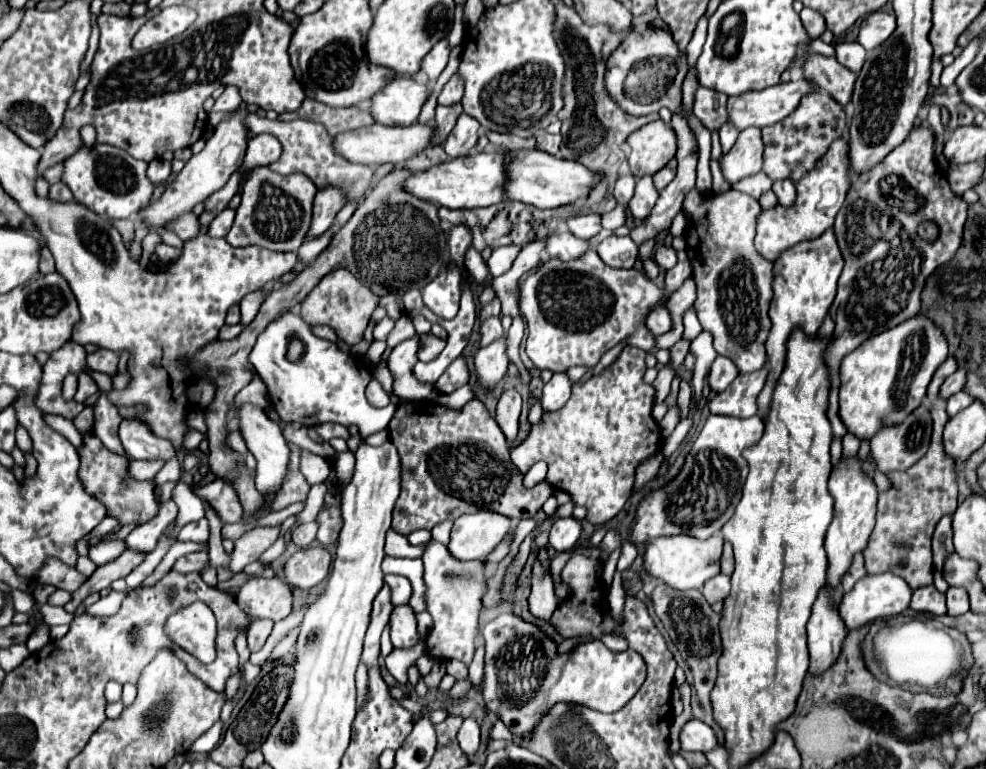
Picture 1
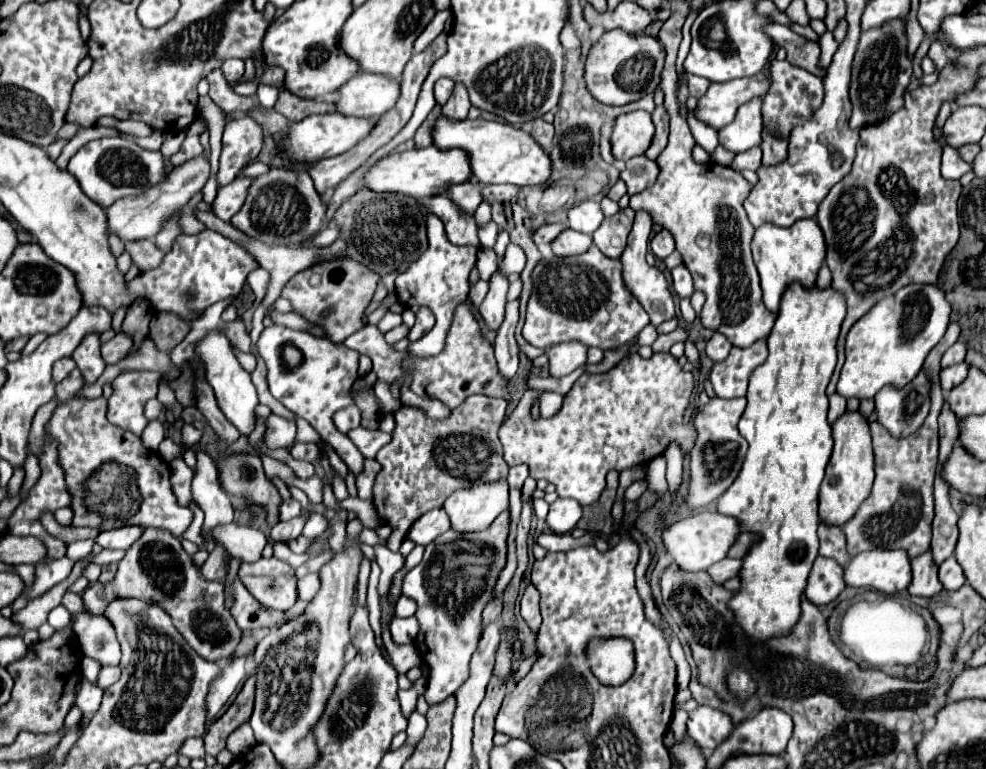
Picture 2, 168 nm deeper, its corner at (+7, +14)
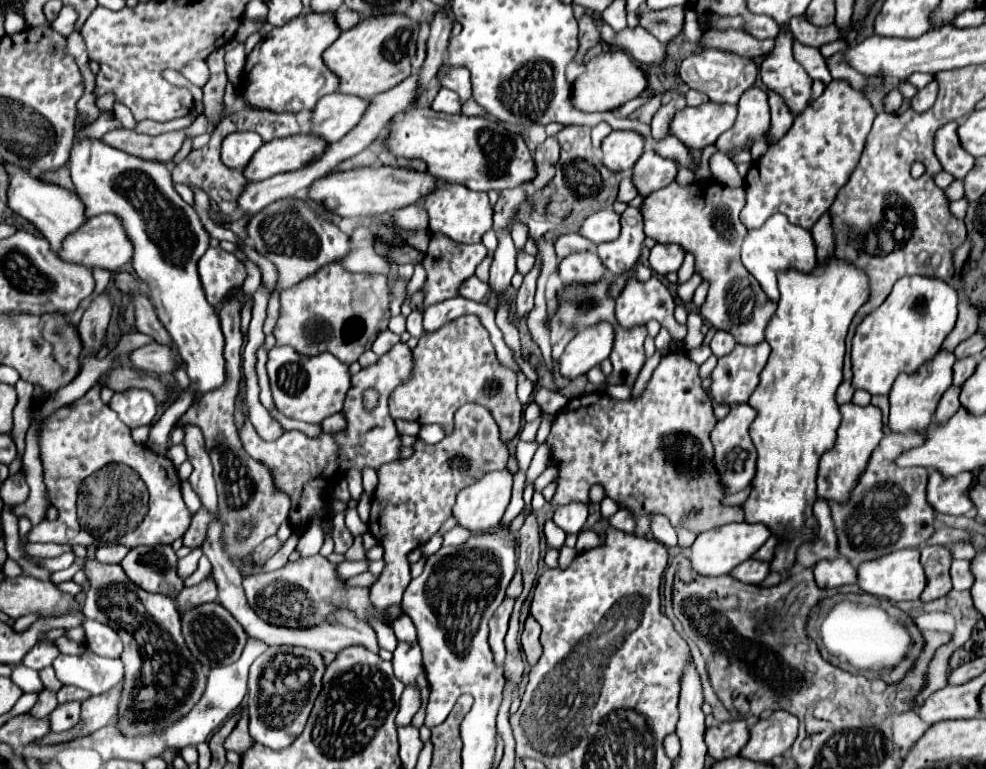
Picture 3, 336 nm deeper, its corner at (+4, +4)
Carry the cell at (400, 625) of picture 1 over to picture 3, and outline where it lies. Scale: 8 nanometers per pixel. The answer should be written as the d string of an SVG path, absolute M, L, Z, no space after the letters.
M398 642L392 658L394 674L402 684L416 684L416 676L424 672L418 642Z

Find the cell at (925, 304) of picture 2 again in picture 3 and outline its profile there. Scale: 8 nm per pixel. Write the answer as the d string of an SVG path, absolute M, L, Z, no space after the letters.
M906 276L900 278L888 298L882 306L878 306L872 314L868 314L860 326L856 328L856 334L852 338L852 388L854 390L866 390L872 396L874 394L888 394L892 382L898 374L914 374L918 368L932 360L944 342L944 338L952 332L956 322L956 304L958 294L954 288L950 288L946 282L938 278L924 278L924 276Z

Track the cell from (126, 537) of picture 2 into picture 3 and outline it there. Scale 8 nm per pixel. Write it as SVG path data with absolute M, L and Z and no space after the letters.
M112 544L112 546L98 546L96 550L96 560L104 562L104 564L120 564L122 558L130 552L128 546L120 546L120 544Z

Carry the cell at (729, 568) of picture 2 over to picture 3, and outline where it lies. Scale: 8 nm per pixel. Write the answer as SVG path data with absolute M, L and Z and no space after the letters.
M746 560L730 574L732 578L744 582L744 584L760 584L768 576L768 562L758 560Z

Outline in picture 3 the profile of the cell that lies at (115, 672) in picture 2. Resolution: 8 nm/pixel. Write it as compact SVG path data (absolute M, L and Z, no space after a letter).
M92 652L82 656L60 654L54 660L56 678L62 684L72 684L94 694L104 694L122 682L122 662L112 658L102 658Z

